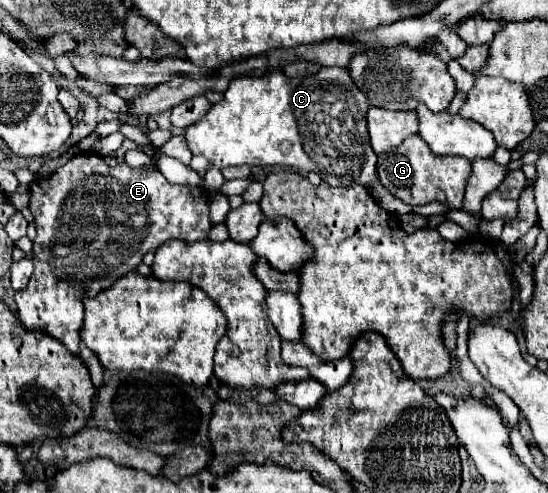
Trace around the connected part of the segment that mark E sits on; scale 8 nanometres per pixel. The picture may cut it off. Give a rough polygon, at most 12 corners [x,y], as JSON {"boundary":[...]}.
{"boundary":[[76,154],[30,184],[18,318],[80,354],[82,300],[166,240],[208,192]]}

